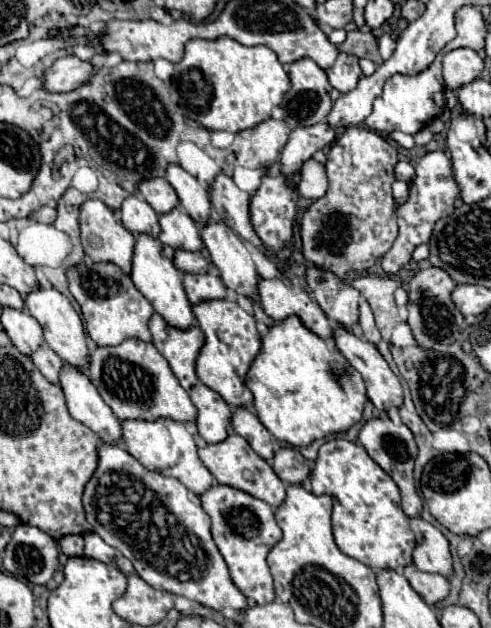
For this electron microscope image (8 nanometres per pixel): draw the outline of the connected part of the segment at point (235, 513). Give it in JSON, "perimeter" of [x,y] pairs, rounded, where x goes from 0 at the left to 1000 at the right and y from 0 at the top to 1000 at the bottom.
{"perimeter":[[[448,769],[432,772],[424,782],[415,782],[415,788],[407,788],[407,804],[432,826],[432,858],[468,906],[477,932],[501,954],[517,960],[554,957],[558,935],[550,906],[542,900],[542,884],[570,858],[570,839],[558,826],[558,811],[509,785]]]}

